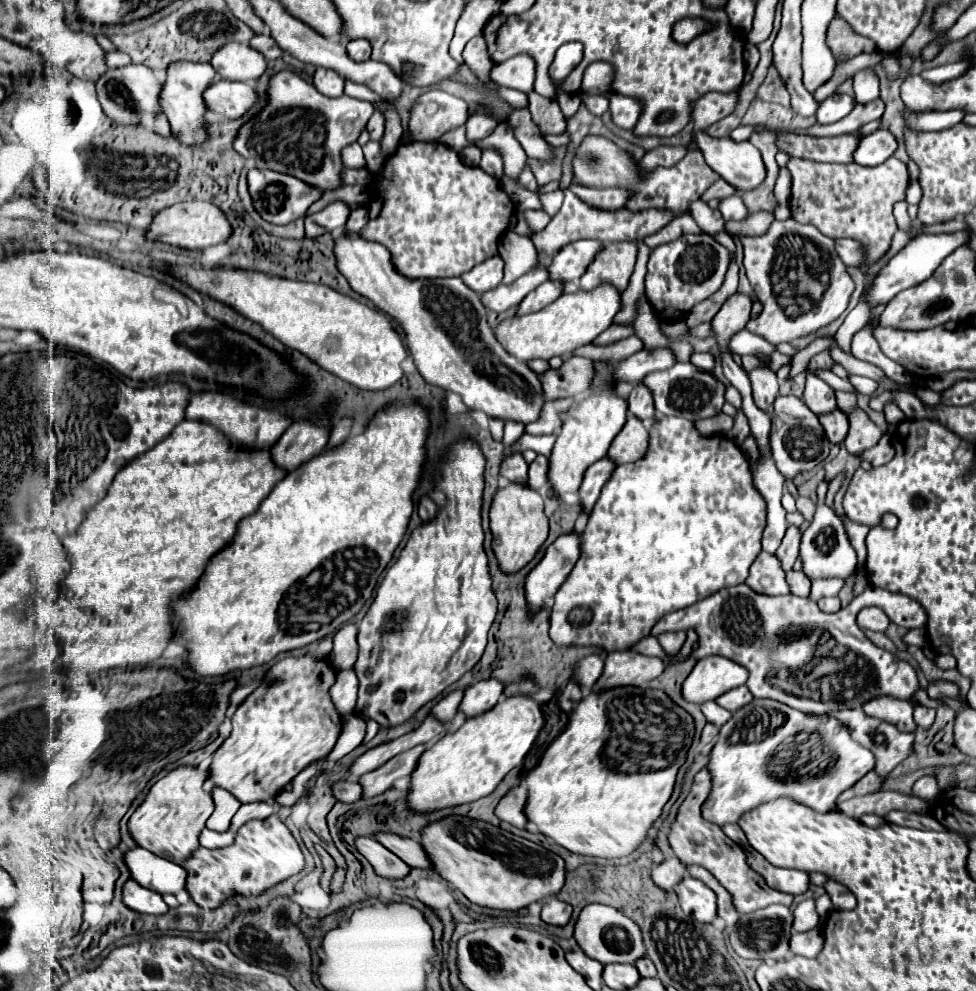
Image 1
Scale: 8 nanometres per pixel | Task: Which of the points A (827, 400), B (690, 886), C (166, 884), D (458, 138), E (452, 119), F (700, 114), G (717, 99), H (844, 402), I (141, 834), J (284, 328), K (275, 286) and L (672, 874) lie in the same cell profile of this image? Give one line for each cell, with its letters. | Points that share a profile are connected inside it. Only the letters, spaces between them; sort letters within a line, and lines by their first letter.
A
B
C
D
E
F G
H
I
J K
L

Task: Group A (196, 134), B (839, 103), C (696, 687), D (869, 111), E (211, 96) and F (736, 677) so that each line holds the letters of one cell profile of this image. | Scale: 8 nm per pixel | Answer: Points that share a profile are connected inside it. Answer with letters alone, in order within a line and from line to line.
A
B
C F
D
E

